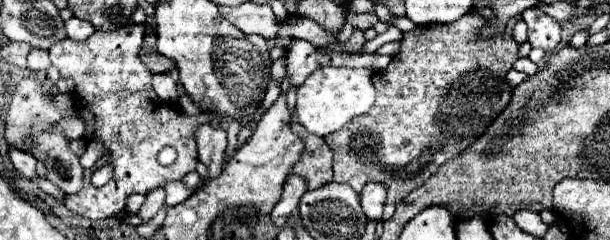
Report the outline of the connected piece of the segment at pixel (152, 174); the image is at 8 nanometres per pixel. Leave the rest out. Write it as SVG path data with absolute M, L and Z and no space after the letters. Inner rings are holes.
M128 23L112 33L94 31L94 35L90 35L82 43L72 41L72 39L62 39L60 43L56 43L52 47L52 51L48 51L52 65L56 65L60 69L60 75L72 77L76 81L78 115L88 123L86 133L84 133L86 141L100 139L110 149L110 153L106 157L102 157L94 167L84 171L84 187L76 195L66 197L66 207L70 211L74 211L76 215L82 215L88 219L116 217L124 211L128 195L132 195L132 193L146 195L148 191L152 191L156 187L164 187L170 181L180 181L186 173L196 171L198 151L196 151L196 143L194 143L194 129L202 123L210 123L212 127L220 127L220 123L222 123L222 119L212 113L200 113L200 115L192 117L192 115L176 111L172 107L172 103L164 103L162 99L156 99L156 93L152 91L152 73L144 67L144 63L140 61L140 55L138 55L140 47L142 47L142 39L144 39L144 29L146 29L146 25ZM164 145L172 145L178 151L178 159L170 167L164 167L156 161L156 155ZM108 163L114 165L112 179L104 187L94 187L90 181L92 173Z

